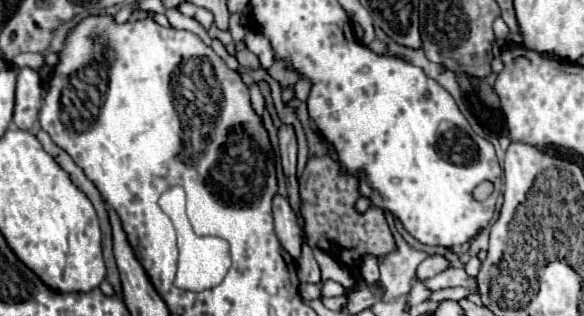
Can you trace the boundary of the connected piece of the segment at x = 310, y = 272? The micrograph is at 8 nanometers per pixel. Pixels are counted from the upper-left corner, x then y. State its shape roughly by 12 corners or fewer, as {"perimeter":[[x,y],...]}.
{"perimeter":[[303,245],[303,255],[297,263],[303,283],[319,283],[321,271],[311,253]]}

